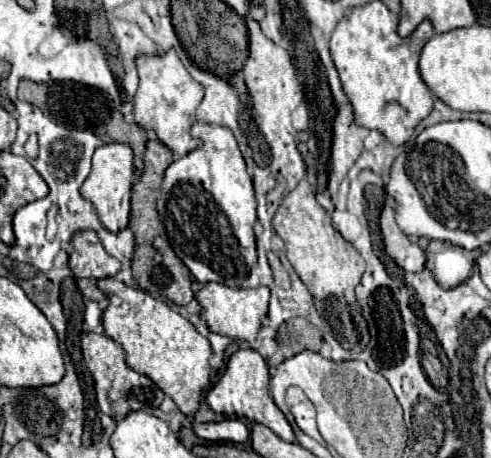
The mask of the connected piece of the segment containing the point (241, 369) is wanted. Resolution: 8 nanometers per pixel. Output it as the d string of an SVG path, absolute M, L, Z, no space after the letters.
M251 348L237 350L229 358L227 368L225 368L223 376L219 378L219 382L209 390L207 404L217 414L237 416L237 418L245 418L249 422L263 424L269 430L273 430L281 440L293 442L295 434L293 434L287 418L283 416L283 412L273 404L273 398L269 396L269 388L267 386L269 386L269 370L267 370L267 364L265 364L263 356L259 352L255 352L255 350L251 350Z

